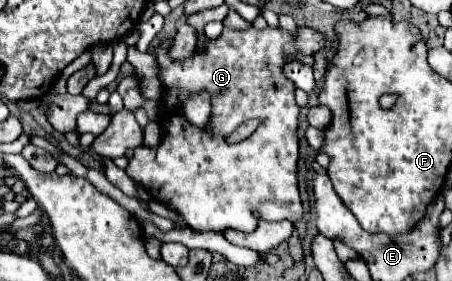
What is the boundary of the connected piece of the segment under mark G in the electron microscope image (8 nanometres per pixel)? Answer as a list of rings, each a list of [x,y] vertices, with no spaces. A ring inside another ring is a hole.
[[[301,25],[295,29],[295,35],[285,31],[283,27],[247,27],[247,29],[231,29],[225,27],[217,39],[205,39],[203,49],[195,49],[195,53],[183,61],[177,61],[169,55],[173,47],[173,39],[163,39],[159,47],[153,51],[159,67],[159,79],[163,83],[161,97],[161,141],[157,147],[137,147],[127,165],[127,175],[141,185],[155,201],[167,205],[177,211],[185,223],[195,231],[225,231],[239,229],[245,233],[255,231],[259,219],[265,221],[291,221],[299,223],[303,219],[303,201],[299,193],[297,179],[297,161],[299,161],[299,107],[295,103],[295,85],[285,79],[283,67],[289,63],[289,55],[315,55],[325,47],[325,33]],[[197,93],[207,93],[211,99],[211,117],[205,127],[197,127],[189,123],[183,113],[183,105]],[[259,117],[263,123],[243,141],[229,143],[227,137],[245,121]],[[253,213],[259,213],[259,219]]]

